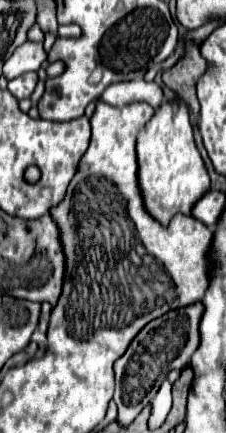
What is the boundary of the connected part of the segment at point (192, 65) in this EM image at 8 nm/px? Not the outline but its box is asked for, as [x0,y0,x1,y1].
[162,44,208,118]

